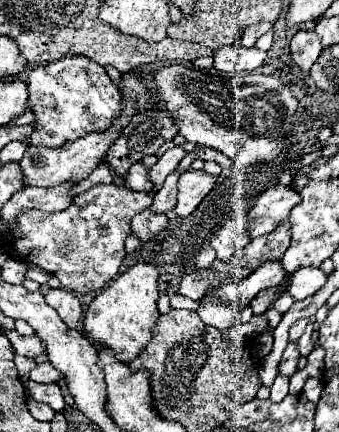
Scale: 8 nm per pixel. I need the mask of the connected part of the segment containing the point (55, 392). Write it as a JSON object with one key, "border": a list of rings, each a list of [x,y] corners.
{"border":[[[27,380],[25,382],[25,394],[29,400],[37,400],[37,402],[51,406],[55,412],[61,412],[65,406],[63,394],[61,394],[57,384],[37,384],[37,382]]]}

